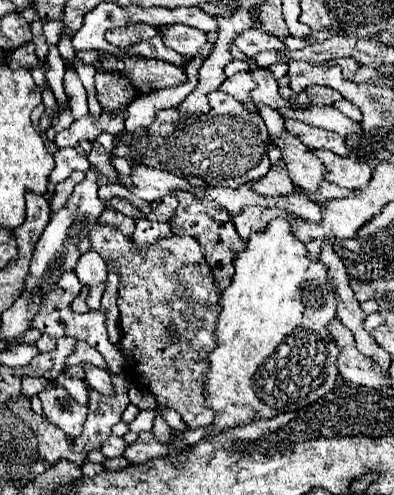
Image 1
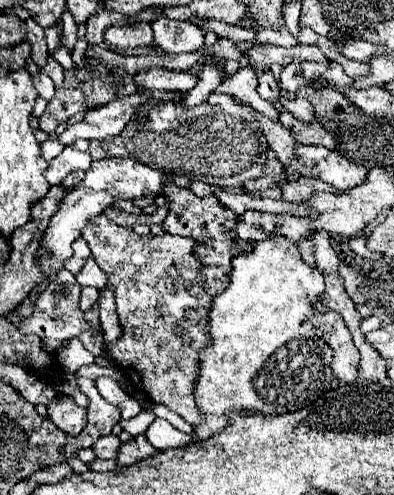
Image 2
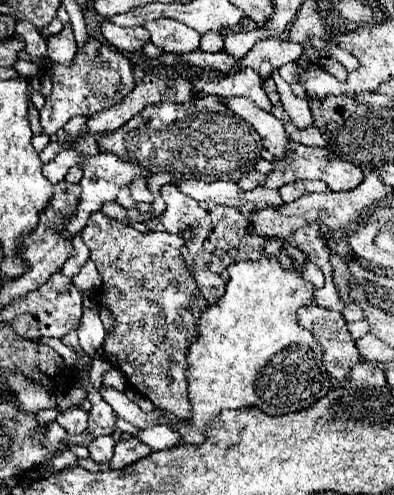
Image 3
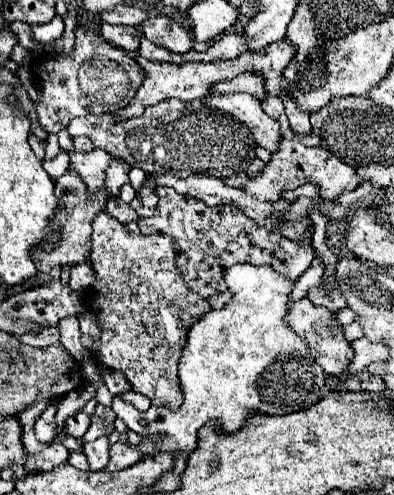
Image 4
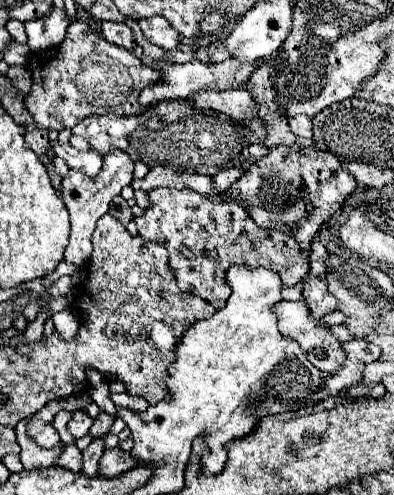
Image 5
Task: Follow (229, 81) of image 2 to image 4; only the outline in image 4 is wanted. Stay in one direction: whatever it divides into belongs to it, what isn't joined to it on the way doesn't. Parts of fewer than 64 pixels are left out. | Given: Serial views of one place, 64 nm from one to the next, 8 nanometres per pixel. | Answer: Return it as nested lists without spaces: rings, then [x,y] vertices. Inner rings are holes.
[[[246,72],[246,74],[240,74],[236,76],[234,80],[230,82],[220,82],[216,84],[210,92],[218,92],[218,94],[228,94],[228,92],[248,92],[256,98],[264,98],[264,84],[262,80],[252,74],[252,72]]]

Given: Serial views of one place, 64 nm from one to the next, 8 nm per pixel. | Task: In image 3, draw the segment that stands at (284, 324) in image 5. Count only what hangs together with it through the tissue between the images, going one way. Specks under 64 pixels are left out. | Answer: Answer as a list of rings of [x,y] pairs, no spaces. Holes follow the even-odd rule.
[[[306,304],[298,312],[300,326],[312,332],[314,340],[324,350],[324,368],[338,380],[346,380],[358,364],[358,350],[346,330],[340,312],[330,312],[318,304]]]

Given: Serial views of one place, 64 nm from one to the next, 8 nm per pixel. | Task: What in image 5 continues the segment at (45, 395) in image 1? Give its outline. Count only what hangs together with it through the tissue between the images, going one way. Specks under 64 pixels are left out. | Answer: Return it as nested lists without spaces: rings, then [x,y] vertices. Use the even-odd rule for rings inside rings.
[[[74,412],[68,422],[68,432],[71,432],[74,438],[78,439],[88,434],[90,426],[92,426],[92,420],[86,412]]]

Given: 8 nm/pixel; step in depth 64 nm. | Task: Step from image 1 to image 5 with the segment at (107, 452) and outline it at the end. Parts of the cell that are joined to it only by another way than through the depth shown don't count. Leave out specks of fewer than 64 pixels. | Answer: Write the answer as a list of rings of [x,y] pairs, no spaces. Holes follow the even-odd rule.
[[[96,438],[84,452],[82,452],[82,474],[88,478],[98,476],[98,462],[104,454],[104,438]]]

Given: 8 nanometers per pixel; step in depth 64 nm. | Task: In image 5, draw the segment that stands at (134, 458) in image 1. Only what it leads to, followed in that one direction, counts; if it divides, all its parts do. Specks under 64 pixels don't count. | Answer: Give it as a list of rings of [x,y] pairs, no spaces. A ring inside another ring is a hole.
[[[120,448],[106,450],[102,460],[100,460],[100,476],[104,478],[114,478],[122,472],[128,472],[136,466],[136,460],[132,460],[130,452],[122,452]]]

